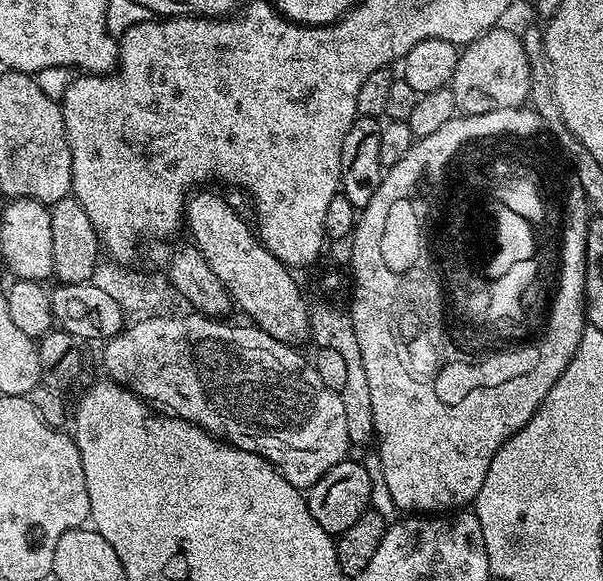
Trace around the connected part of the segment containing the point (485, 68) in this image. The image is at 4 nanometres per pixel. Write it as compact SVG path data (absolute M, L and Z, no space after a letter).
M494 27L464 46L457 54L451 82L455 103L462 114L483 115L497 108L524 106L529 100L529 60L518 34Z

